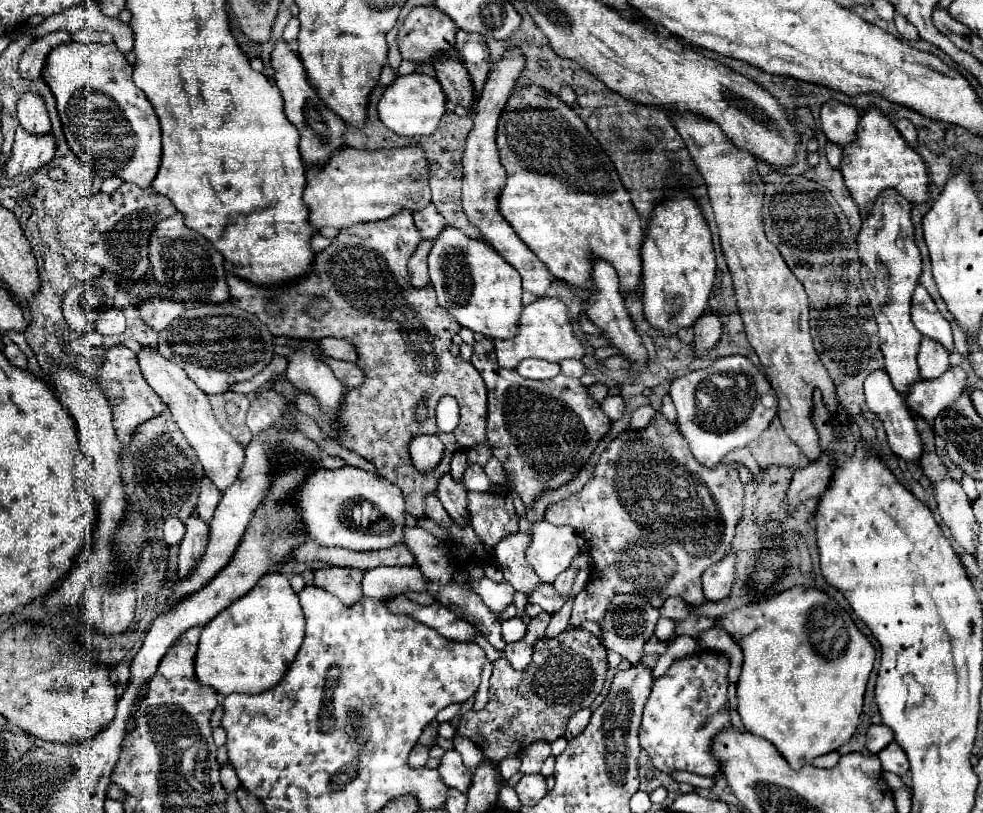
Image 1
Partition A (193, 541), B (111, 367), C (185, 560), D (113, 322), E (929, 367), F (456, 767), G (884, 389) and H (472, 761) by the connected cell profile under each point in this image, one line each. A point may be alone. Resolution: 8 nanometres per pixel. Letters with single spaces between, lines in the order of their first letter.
A C
B
D
E
F
G
H

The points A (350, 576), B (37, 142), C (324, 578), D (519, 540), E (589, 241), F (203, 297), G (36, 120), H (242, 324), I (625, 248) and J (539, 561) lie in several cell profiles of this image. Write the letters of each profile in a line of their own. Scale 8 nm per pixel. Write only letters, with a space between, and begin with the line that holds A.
A C
B
D
E I
F
G
H
J

